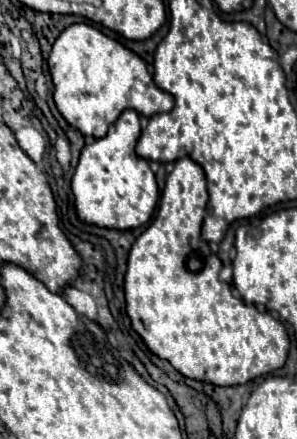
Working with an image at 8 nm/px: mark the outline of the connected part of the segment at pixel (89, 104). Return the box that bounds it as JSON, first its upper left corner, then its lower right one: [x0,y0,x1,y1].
[47,24,175,138]

